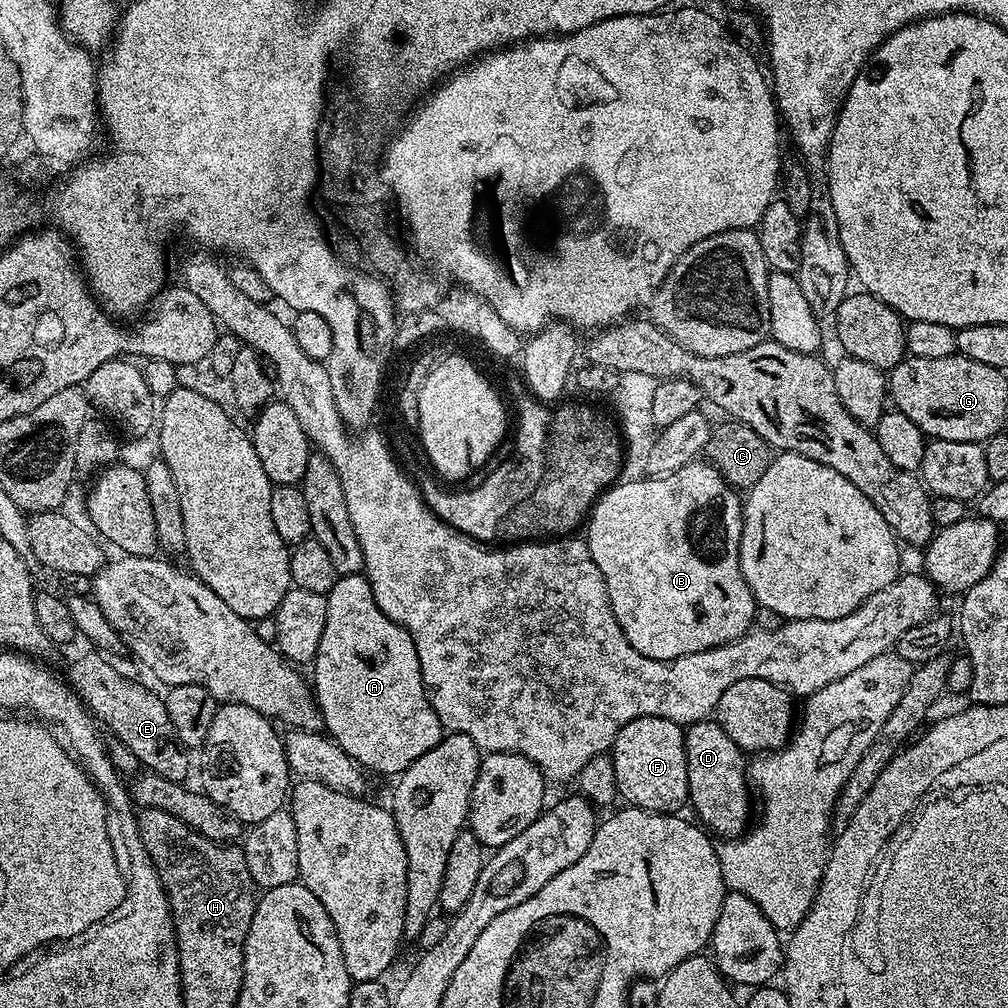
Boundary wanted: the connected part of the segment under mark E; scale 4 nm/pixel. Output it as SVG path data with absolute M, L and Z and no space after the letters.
M96 650L89 651L69 666L66 675L67 683L84 707L105 729L108 727L113 732L111 735L115 739L129 748L147 771L162 774L162 778L187 781L189 753L174 730L174 722L170 722L170 714L166 714L163 695L159 691L151 692L136 680L127 680L107 660L107 655Z

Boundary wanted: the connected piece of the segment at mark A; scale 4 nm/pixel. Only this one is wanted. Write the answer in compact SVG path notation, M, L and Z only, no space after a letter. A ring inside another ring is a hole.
M367 575L339 577L336 585L328 591L327 598L326 630L322 630L322 642L318 642L314 661L314 695L324 719L324 728L336 745L361 769L395 777L422 758L426 750L438 746L442 735L440 719L438 714L434 714L424 688L418 650L408 631L382 614Z

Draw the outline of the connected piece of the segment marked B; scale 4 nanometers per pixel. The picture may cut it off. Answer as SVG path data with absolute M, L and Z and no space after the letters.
M693 462L682 466L682 470L671 472L668 476L628 480L625 484L617 482L611 485L601 492L600 499L592 505L592 511L586 521L586 529L588 528L586 543L594 562L598 562L598 570L602 570L602 578L606 582L614 618L618 618L618 626L622 626L622 634L626 634L626 642L630 642L630 646L634 646L638 654L651 660L673 660L690 654L698 654L698 650L710 650L729 644L749 632L756 618L758 605L746 578L742 578L742 566L740 565L740 539L744 517L741 497L737 489L720 477L720 472L712 463L700 463Z

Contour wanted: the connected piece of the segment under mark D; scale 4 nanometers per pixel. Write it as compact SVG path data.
M714 718L695 720L687 725L684 749L688 798L690 808L696 811L695 819L716 838L732 838L743 833L754 816L754 796L750 791L746 753Z

